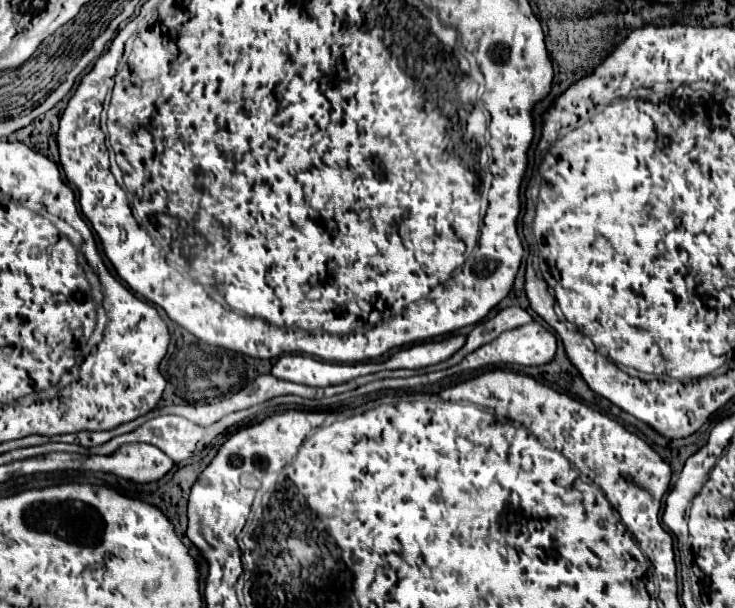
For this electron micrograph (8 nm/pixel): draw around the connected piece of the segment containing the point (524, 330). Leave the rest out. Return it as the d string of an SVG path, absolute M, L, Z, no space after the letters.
M528 323L514 331L504 331L498 339L494 339L494 343L470 353L466 361L472 369L496 363L544 365L552 361L554 353L556 337L540 323Z

